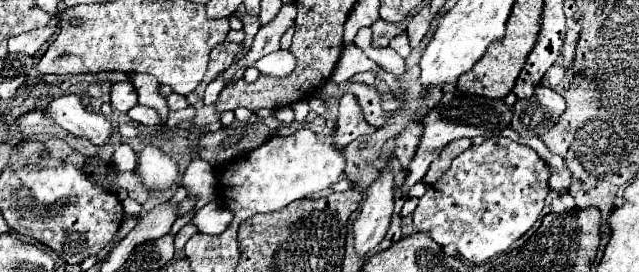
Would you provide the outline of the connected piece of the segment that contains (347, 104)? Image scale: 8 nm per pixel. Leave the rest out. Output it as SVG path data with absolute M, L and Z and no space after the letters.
M346 93L340 99L340 113L338 113L338 123L336 123L336 133L334 133L334 145L338 149L344 149L354 139L362 135L372 135L374 131L376 127L366 123L358 99L352 93Z

